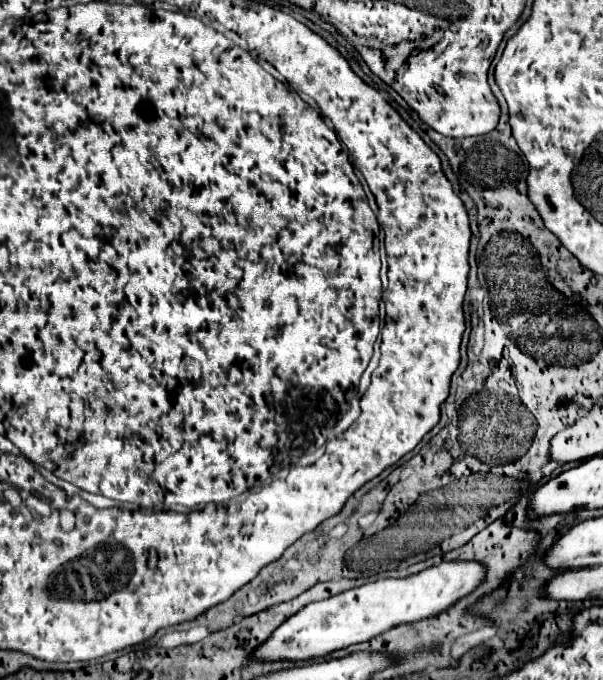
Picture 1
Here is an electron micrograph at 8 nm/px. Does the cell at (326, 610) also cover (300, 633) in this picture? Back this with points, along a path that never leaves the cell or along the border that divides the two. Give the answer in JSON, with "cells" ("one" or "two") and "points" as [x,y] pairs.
{"cells":"one","points":[[304,634]]}

